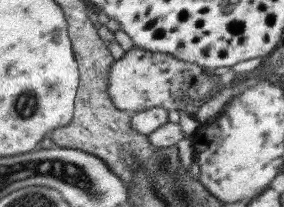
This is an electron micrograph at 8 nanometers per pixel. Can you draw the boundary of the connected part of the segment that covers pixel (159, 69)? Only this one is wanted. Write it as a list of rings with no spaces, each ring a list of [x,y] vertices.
[[[133,47],[123,51],[122,56],[110,64],[106,93],[119,110],[135,112],[153,107],[164,108],[167,112],[177,110],[185,107],[187,102],[205,102],[221,88],[219,81],[211,81],[207,77],[207,70],[201,70],[200,66],[177,60],[168,54]]]

